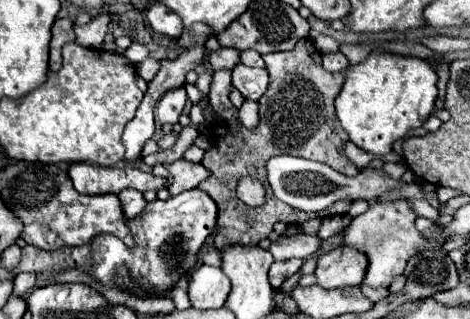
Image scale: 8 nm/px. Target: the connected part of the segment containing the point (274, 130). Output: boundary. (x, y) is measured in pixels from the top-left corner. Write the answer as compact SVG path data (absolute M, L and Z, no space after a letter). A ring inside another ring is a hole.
M300 39L290 51L268 53L264 55L264 61L270 75L270 85L268 91L258 101L260 125L254 131L248 131L244 125L238 125L238 133L226 127L216 127L214 129L216 145L210 147L202 159L202 165L212 175L204 183L200 183L200 189L206 191L218 205L218 223L214 237L218 249L230 243L258 245L272 233L272 225L276 221L284 221L288 225L300 225L312 219L310 213L292 209L290 205L274 197L266 181L266 163L270 157L294 155L326 163L332 169L350 177L360 173L360 169L354 163L350 163L342 151L344 143L348 141L348 135L340 127L340 121L334 111L334 99L342 89L344 75L324 71L322 55L312 45L310 39ZM244 175L254 175L264 183L266 203L262 207L248 207L236 197L236 185Z

